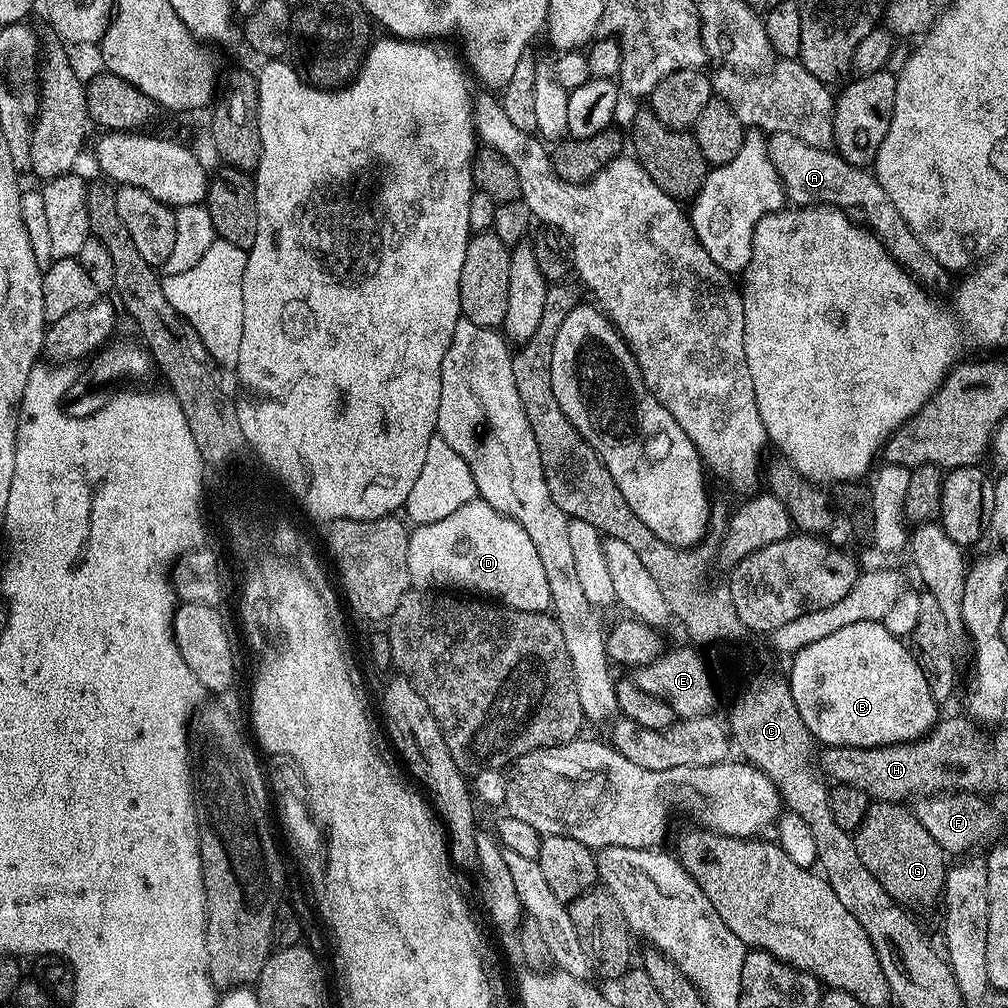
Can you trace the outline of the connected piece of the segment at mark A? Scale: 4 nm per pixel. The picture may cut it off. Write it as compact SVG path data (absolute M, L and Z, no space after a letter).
M774 132L767 137L767 142L768 153L774 162L774 168L778 170L778 178L784 184L785 197L787 197L793 205L835 206L841 210L853 210L852 208L857 208L857 210L864 215L865 221L863 220L863 223L884 243L888 253L890 253L899 264L903 264L904 269L912 273L917 280L923 282L925 285L931 286L931 284L942 275L939 262L924 249L922 242L918 242L918 238L910 230L910 226L906 226L902 214L898 214L894 202L890 202L886 190L882 190L882 186L878 183L875 175L873 175L871 171L846 162L840 157L840 153L835 150L810 146L806 142L802 142L802 138L794 138L794 134Z

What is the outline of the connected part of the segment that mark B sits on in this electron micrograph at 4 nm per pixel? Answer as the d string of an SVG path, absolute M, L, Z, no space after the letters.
M879 620L854 622L854 626L842 626L842 630L834 630L834 634L828 635L827 638L821 638L819 642L810 642L810 646L795 652L791 660L792 669L786 672L788 689L794 698L794 706L798 706L798 714L802 718L802 722L806 722L810 734L821 745L833 748L838 746L873 748L887 744L905 744L907 740L919 740L920 737L928 735L938 723L938 715L936 716L938 702L930 694L930 686L926 682L924 671L920 669L920 663L916 660L911 647L901 637L890 634L890 630L886 630L886 626Z

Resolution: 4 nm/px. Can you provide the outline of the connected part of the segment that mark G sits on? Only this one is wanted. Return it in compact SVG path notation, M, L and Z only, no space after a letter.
M876 802L869 807L864 821L854 833L858 858L862 858L862 866L870 870L878 878L878 882L901 906L907 906L909 909L916 910L919 904L932 904L941 899L944 890L944 878L946 875L946 853L943 848L930 838L926 826L918 822L915 811L911 807L905 806L900 802Z

